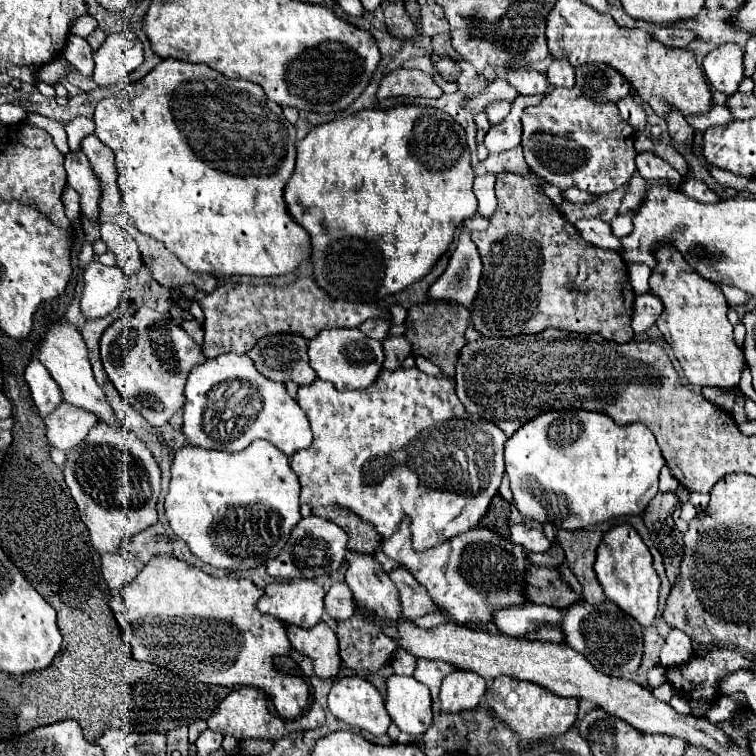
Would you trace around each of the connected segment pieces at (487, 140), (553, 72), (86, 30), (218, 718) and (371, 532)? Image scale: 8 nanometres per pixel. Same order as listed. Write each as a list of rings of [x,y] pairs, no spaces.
[[[548,91],[546,93],[542,93],[542,95],[530,95],[530,97],[517,97],[512,103],[512,107],[510,113],[508,113],[508,117],[500,123],[500,125],[492,125],[490,129],[488,129],[488,133],[486,133],[486,137],[484,137],[484,145],[486,145],[486,149],[488,149],[488,153],[502,153],[502,151],[508,151],[508,149],[514,149],[514,147],[518,147],[521,144],[521,136],[522,136],[522,125],[521,125],[521,116],[524,109],[528,106],[537,105],[548,95]]]
[[[554,59],[546,75],[554,87],[574,87],[574,67],[568,59]]]
[[[84,15],[84,17],[80,17],[80,19],[76,19],[76,21],[72,23],[70,33],[80,35],[80,37],[88,37],[96,27],[98,27],[96,19],[94,19],[94,17],[90,17],[90,15]]]
[[[239,686],[226,695],[226,699],[220,703],[218,711],[208,719],[208,729],[218,731],[222,735],[232,735],[236,741],[244,739],[258,739],[258,741],[270,741],[276,743],[278,739],[286,737],[292,731],[306,731],[306,729],[316,729],[324,725],[324,709],[320,705],[312,705],[306,717],[298,717],[294,721],[284,721],[278,715],[272,715],[268,709],[268,699],[266,694],[257,687]]]
[[[332,505],[332,507],[314,507],[312,513],[322,519],[330,519],[342,529],[346,529],[350,537],[348,549],[354,549],[360,553],[374,553],[378,549],[378,543],[380,543],[378,531],[372,525],[366,525],[366,521],[360,521],[360,517],[350,509]]]

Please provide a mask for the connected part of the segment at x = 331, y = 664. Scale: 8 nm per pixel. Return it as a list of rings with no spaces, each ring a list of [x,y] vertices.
[[[320,621],[312,629],[300,629],[296,625],[288,625],[288,639],[294,649],[298,649],[302,655],[314,661],[316,675],[324,679],[338,673],[340,669],[338,639],[324,621]]]

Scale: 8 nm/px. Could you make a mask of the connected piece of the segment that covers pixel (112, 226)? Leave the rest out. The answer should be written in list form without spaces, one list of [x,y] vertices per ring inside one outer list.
[[[104,221],[100,225],[100,233],[102,233],[102,241],[108,245],[108,249],[116,253],[118,267],[126,275],[136,273],[142,265],[142,259],[140,259],[140,251],[138,251],[138,245],[134,243],[134,239],[130,239],[124,233],[124,229],[114,221]]]

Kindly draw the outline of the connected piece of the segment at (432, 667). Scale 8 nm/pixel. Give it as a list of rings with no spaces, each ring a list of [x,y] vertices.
[[[418,659],[416,661],[416,669],[414,669],[414,677],[424,683],[430,691],[432,691],[432,701],[438,707],[438,693],[440,693],[440,683],[442,677],[446,677],[448,673],[452,673],[456,667],[446,663],[446,661],[430,661],[430,659]]]

